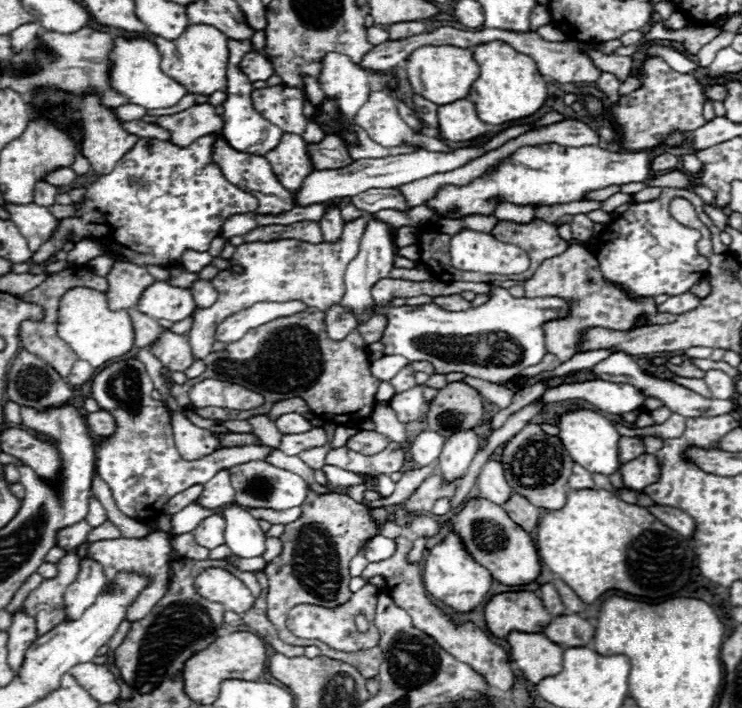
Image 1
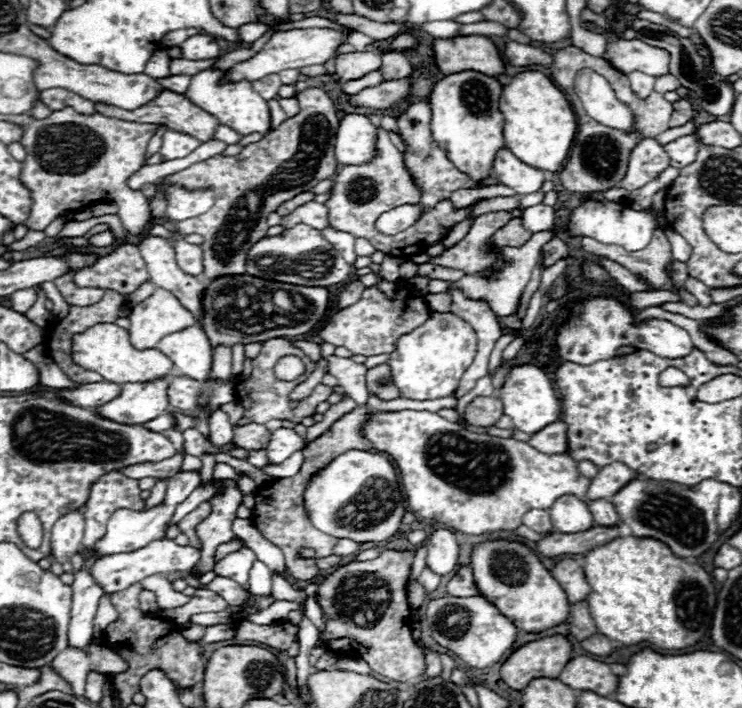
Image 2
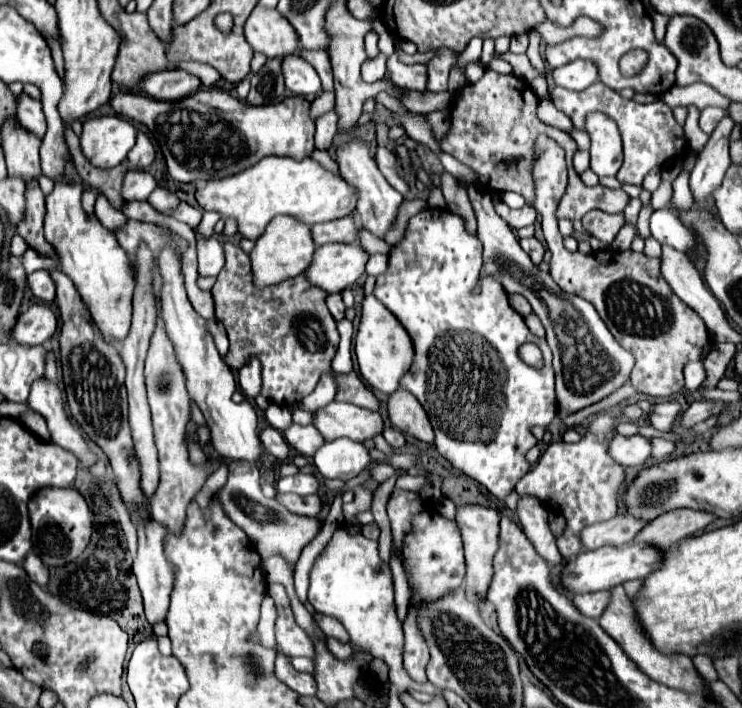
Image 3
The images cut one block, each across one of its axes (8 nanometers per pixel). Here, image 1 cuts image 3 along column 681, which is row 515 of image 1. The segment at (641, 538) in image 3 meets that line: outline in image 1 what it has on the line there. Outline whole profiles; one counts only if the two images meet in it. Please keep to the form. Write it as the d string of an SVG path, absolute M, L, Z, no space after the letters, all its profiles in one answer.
M512 494L508 504L504 504L504 510L508 512L508 516L520 524L526 532L532 532L536 526L538 526L538 520L540 520L540 514L542 510L532 506L524 496L520 494Z

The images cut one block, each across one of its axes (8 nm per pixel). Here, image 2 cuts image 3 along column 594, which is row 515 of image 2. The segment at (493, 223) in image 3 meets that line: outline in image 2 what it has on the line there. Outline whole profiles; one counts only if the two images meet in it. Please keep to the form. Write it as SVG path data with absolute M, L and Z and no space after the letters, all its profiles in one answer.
M348 450L332 460L328 468L310 480L304 500L316 528L330 536L352 538L356 542L384 542L392 538L400 530L406 512L392 462L384 454L368 450Z

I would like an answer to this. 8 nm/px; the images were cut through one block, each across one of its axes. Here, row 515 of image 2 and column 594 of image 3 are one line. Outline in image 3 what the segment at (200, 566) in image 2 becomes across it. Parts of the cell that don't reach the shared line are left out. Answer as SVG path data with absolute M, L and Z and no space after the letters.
M592 210L582 218L582 224L586 232L596 236L598 240L602 240L604 244L612 244L612 240L626 224L626 220L624 220L624 214L606 214L602 210Z

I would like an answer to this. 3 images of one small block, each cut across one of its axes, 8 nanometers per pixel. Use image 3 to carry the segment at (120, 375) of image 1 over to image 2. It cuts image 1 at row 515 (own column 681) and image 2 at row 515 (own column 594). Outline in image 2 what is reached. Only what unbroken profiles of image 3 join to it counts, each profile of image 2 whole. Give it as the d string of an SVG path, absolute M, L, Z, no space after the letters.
M108 472L100 476L92 488L90 498L84 506L84 548L94 548L96 542L106 534L106 522L108 518L120 510L120 508L132 508L142 510L146 506L146 500L140 498L140 486L138 480L132 480L124 476L122 472Z

